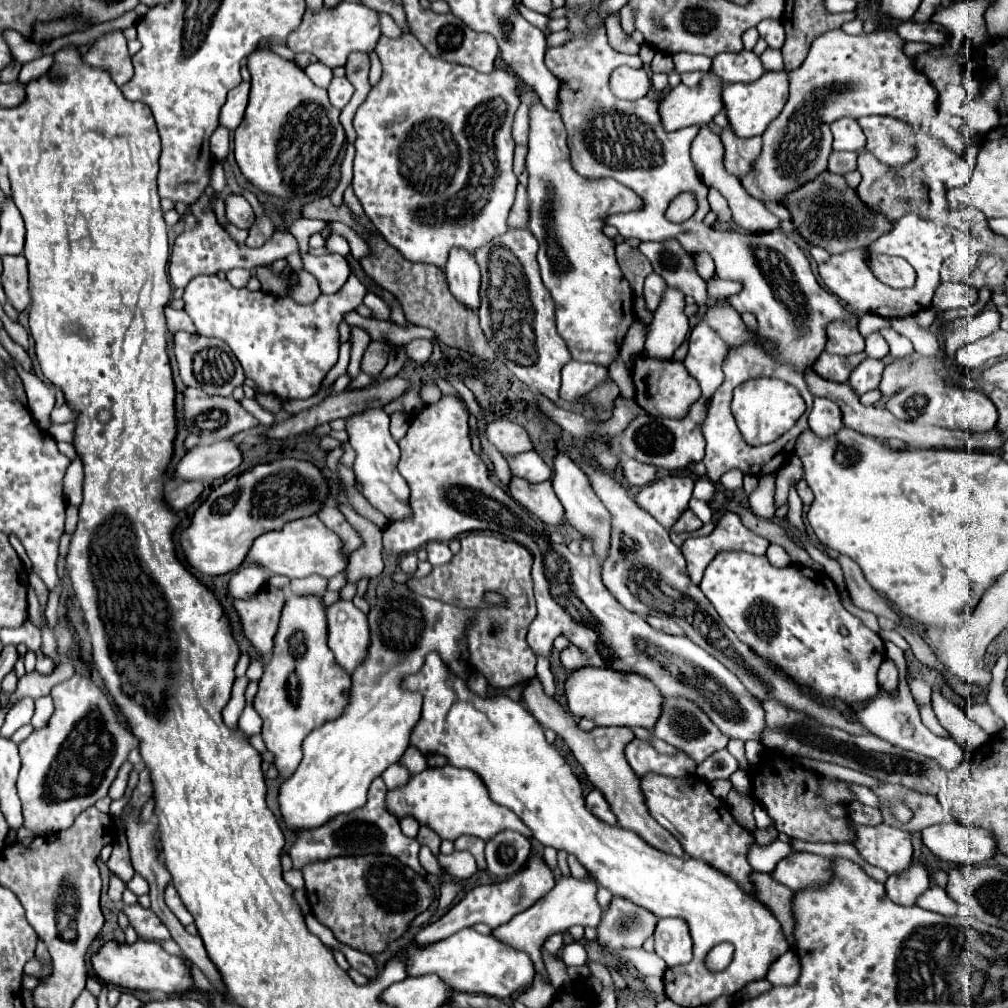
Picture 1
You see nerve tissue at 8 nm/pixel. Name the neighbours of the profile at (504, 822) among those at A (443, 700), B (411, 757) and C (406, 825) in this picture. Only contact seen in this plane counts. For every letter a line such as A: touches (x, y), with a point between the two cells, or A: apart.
A: touches (493, 798)
B: touches (421, 772)
C: touches (413, 817)

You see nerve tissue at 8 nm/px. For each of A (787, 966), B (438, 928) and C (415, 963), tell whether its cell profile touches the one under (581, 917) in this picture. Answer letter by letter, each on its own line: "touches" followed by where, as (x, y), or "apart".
A: apart
B: touches (526, 908)
C: touches (515, 950)

